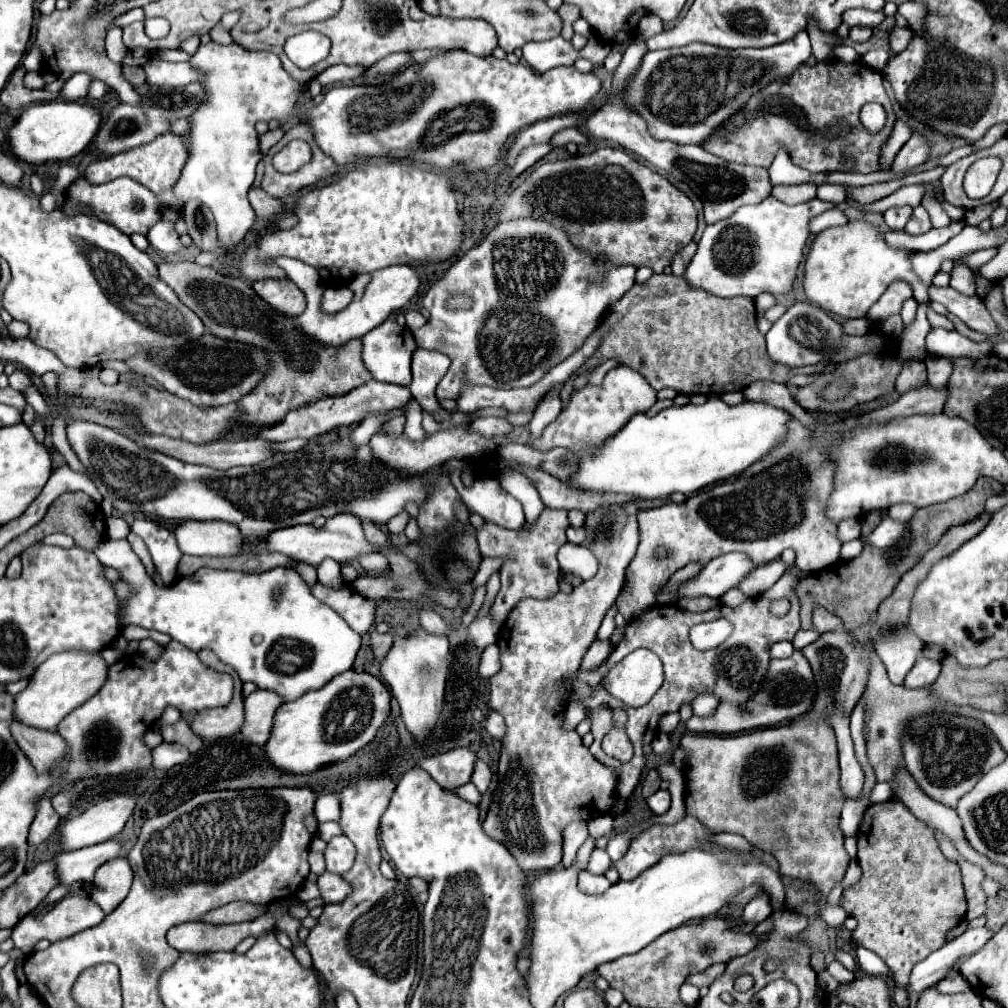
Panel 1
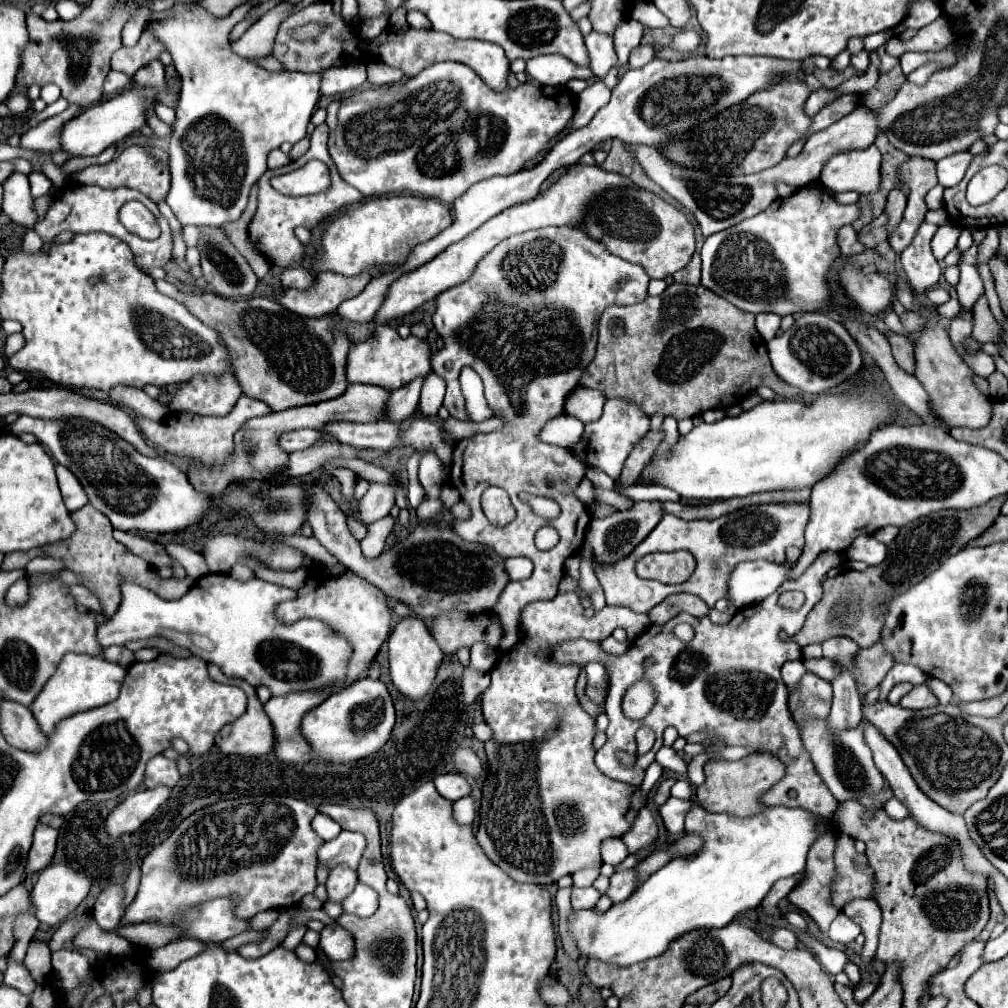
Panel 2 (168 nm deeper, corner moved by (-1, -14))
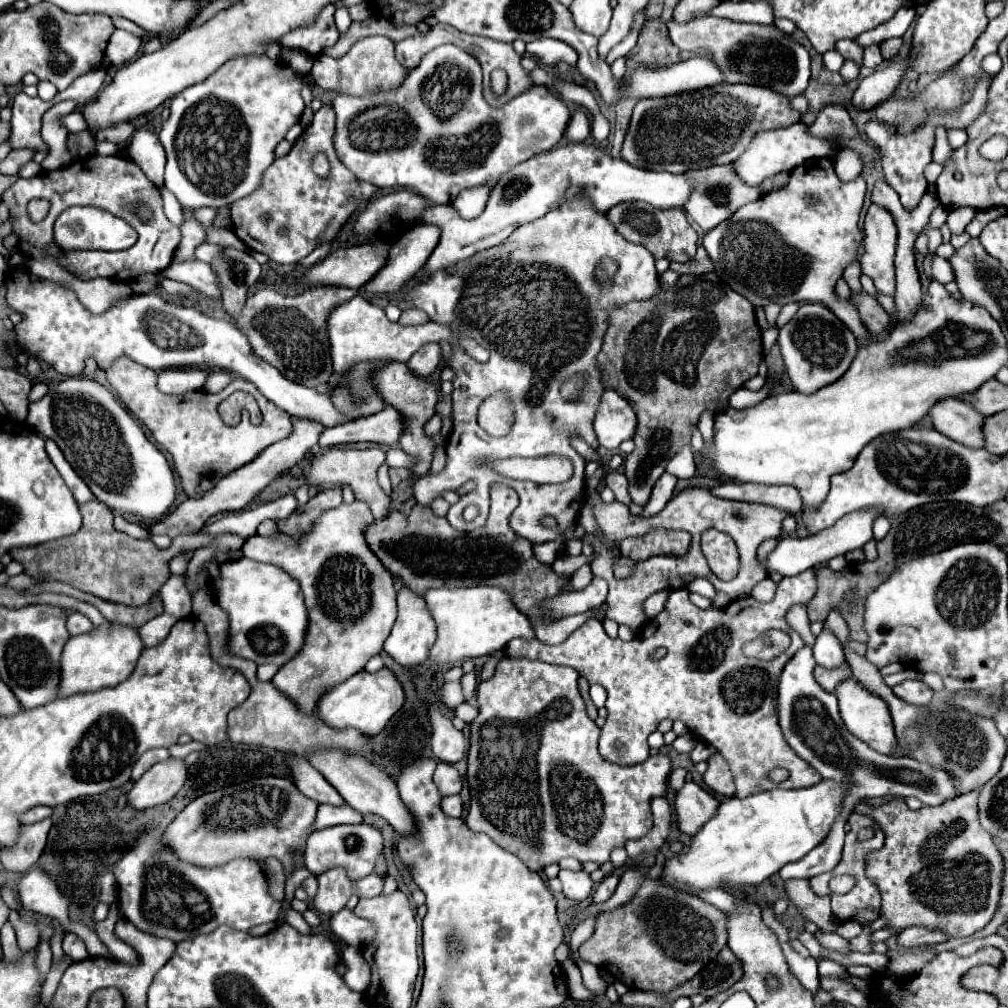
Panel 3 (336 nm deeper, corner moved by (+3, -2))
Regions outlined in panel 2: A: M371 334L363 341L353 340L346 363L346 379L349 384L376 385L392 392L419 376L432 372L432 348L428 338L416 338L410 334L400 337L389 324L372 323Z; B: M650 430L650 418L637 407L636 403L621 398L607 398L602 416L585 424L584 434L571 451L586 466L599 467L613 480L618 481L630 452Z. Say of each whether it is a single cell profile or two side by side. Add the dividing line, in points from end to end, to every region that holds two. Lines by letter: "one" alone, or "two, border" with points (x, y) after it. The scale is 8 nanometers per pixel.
A: one
B: one

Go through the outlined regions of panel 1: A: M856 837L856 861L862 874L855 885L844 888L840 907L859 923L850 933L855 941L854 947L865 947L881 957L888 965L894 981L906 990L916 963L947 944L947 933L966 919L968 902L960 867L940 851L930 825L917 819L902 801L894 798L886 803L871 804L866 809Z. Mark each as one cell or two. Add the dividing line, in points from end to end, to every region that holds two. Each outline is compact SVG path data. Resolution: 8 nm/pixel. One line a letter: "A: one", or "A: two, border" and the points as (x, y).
A: one

